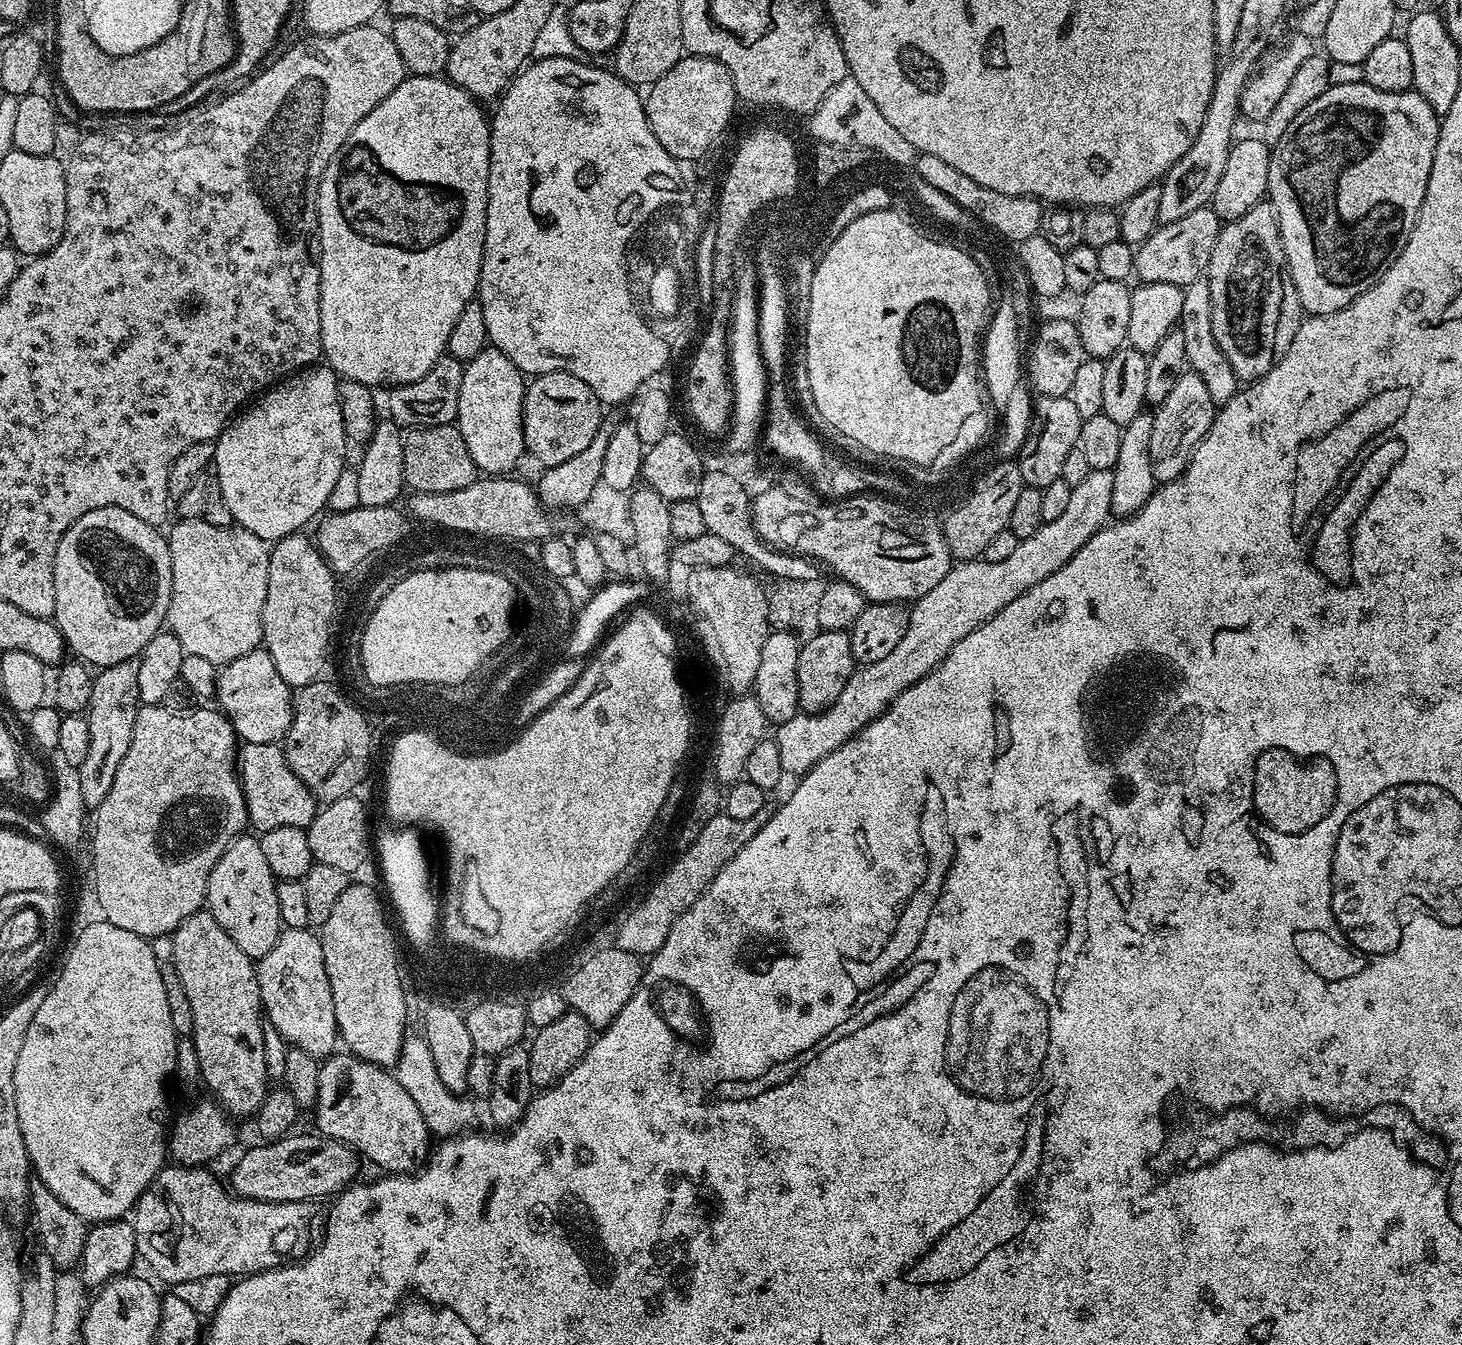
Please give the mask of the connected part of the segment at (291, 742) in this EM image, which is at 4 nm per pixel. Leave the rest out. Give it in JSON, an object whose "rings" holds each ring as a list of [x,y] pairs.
{"rings":[[[324,678],[313,680],[295,693],[292,721],[282,747],[290,770],[302,778],[302,782],[320,802],[342,798],[342,793],[363,776],[367,764],[364,721],[337,696],[337,692],[332,691],[332,685]]]}

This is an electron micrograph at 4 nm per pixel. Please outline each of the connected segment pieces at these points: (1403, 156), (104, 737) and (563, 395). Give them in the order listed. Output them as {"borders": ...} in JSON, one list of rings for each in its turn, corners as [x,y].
{"borders":[[[[1366,83],[1354,85],[1331,85],[1327,90],[1314,101],[1310,102],[1304,110],[1290,126],[1286,128],[1286,132],[1282,134],[1282,138],[1278,139],[1276,144],[1271,145],[1272,157],[1270,158],[1270,182],[1268,183],[1267,199],[1270,201],[1274,214],[1278,218],[1278,230],[1282,234],[1282,246],[1284,247],[1284,263],[1288,266],[1288,273],[1292,276],[1294,282],[1294,290],[1300,299],[1300,307],[1308,316],[1321,316],[1322,314],[1334,314],[1339,308],[1345,308],[1350,302],[1354,302],[1354,298],[1358,298],[1362,294],[1366,294],[1366,290],[1370,290],[1370,286],[1374,286],[1378,282],[1378,278],[1382,278],[1382,274],[1386,274],[1386,270],[1390,270],[1390,266],[1394,266],[1394,258],[1398,258],[1398,254],[1402,254],[1402,250],[1407,246],[1410,234],[1414,230],[1414,222],[1418,218],[1418,210],[1422,206],[1422,198],[1426,198],[1426,182],[1430,178],[1430,170],[1434,162],[1434,150],[1438,146],[1438,134],[1440,133],[1441,117],[1430,106],[1430,102],[1426,102],[1426,98],[1422,98],[1415,90],[1407,92],[1391,92],[1390,90],[1378,90],[1374,86]]],[[[138,658],[115,663],[114,666],[97,671],[93,677],[86,713],[90,729],[89,753],[86,754],[85,761],[78,766],[76,773],[83,804],[87,809],[95,810],[110,792],[118,766],[130,748],[139,709]]],[[[543,372],[535,377],[524,390],[524,446],[527,455],[533,456],[540,466],[566,462],[590,446],[598,434],[602,417],[600,399],[569,372]]]]}

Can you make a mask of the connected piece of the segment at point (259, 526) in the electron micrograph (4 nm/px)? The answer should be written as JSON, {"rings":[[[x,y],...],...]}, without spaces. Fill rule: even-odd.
{"rings":[[[324,362],[291,373],[287,378],[281,379],[279,382],[273,384],[272,387],[267,389],[251,406],[245,407],[243,411],[225,427],[224,431],[216,437],[214,441],[216,446],[214,479],[220,483],[222,498],[230,510],[233,521],[235,521],[239,527],[245,528],[247,532],[254,534],[258,538],[262,538],[266,542],[275,542],[286,538],[290,534],[307,529],[307,524],[310,523],[312,519],[315,521],[317,517],[328,508],[328,499],[330,498],[331,490],[334,488],[335,482],[338,481],[339,475],[346,469],[344,455],[347,454],[348,447],[350,447],[350,441],[348,437],[345,436],[344,427],[342,426],[342,406],[338,398],[339,385],[340,380],[336,372]]]}

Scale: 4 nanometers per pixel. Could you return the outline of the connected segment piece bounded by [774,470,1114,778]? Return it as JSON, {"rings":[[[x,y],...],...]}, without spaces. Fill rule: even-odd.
{"rings":[[[1092,470],[1088,477],[1081,484],[1072,486],[1070,490],[1070,499],[1062,515],[1054,518],[1054,522],[1044,522],[1030,538],[1020,541],[1020,545],[1014,549],[1014,554],[1010,554],[1003,562],[986,562],[984,559],[968,560],[961,564],[954,564],[952,569],[930,590],[930,594],[922,594],[920,600],[911,605],[908,612],[908,625],[906,634],[886,658],[882,658],[873,664],[866,664],[857,667],[853,671],[852,677],[842,686],[842,694],[838,694],[838,702],[834,702],[824,712],[815,714],[797,714],[786,722],[782,722],[775,729],[774,739],[778,746],[778,755],[782,757],[782,770],[792,778],[805,776],[813,766],[826,754],[836,752],[838,746],[842,746],[850,738],[854,738],[867,724],[874,722],[884,711],[896,701],[898,696],[905,692],[914,682],[918,682],[923,676],[928,676],[946,658],[946,654],[954,647],[970,630],[974,630],[979,624],[985,624],[998,610],[1002,610],[1018,594],[1022,594],[1042,578],[1050,578],[1054,570],[1066,566],[1098,530],[1109,523],[1111,510],[1111,494],[1114,489],[1114,478],[1111,471],[1098,472]]]}

